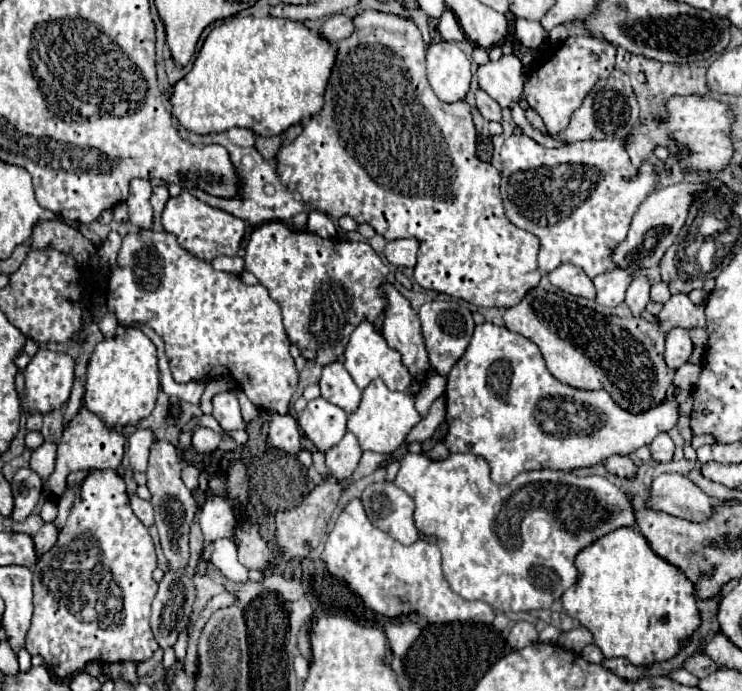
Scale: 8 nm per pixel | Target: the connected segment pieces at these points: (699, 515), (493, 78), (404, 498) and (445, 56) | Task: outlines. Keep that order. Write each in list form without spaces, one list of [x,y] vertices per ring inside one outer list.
[[[663,473],[651,483],[649,507],[687,521],[707,521],[713,513],[713,499],[695,483],[677,473]]]
[[[501,55],[497,61],[487,61],[475,71],[479,87],[489,93],[501,107],[519,101],[523,93],[521,61],[515,55]]]
[[[375,483],[363,491],[363,507],[367,517],[381,531],[389,533],[403,545],[411,545],[419,539],[415,521],[413,521],[413,499],[393,483]]]
[[[439,41],[427,47],[427,79],[435,95],[453,103],[467,95],[473,71],[465,53],[453,41]]]

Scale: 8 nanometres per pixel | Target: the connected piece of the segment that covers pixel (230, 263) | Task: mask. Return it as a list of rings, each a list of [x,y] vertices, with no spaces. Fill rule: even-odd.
[[[237,255],[235,257],[215,257],[211,261],[211,265],[217,271],[227,271],[227,273],[235,273],[235,275],[239,275],[243,271],[243,259]]]

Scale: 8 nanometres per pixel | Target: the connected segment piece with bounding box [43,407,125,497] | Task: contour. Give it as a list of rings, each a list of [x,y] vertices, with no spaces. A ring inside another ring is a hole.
[[[81,407],[81,411],[75,415],[75,419],[65,427],[59,449],[57,449],[57,467],[55,467],[55,477],[49,477],[43,483],[43,489],[49,497],[61,497],[65,487],[67,487],[67,475],[73,471],[81,469],[119,469],[121,457],[123,457],[123,435],[115,429],[107,429],[103,421]]]

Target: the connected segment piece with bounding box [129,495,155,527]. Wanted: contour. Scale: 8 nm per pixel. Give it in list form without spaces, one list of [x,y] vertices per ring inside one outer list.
[[[131,495],[129,499],[131,499],[131,507],[133,507],[135,515],[141,519],[141,523],[143,523],[145,527],[151,527],[151,525],[155,523],[155,521],[153,521],[153,507],[151,507],[151,503],[139,499],[137,495]]]

